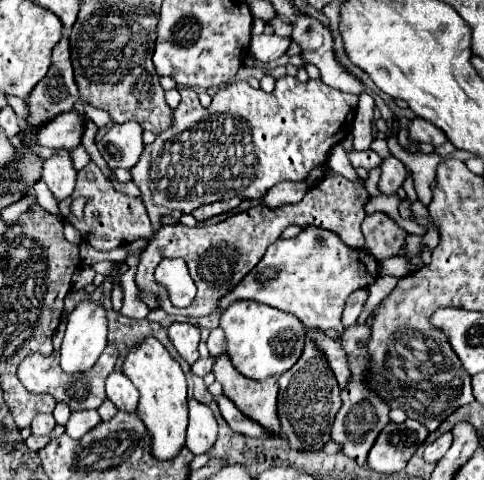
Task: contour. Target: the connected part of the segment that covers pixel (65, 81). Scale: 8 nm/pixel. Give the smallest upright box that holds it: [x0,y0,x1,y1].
[27,36,79,128]

